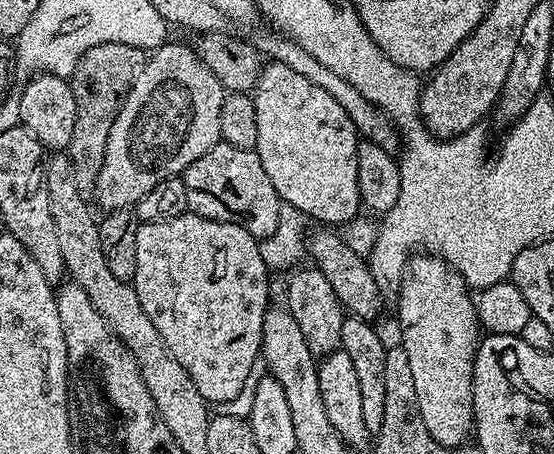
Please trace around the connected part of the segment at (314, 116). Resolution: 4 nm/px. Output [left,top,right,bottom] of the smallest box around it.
[251,60,362,228]

